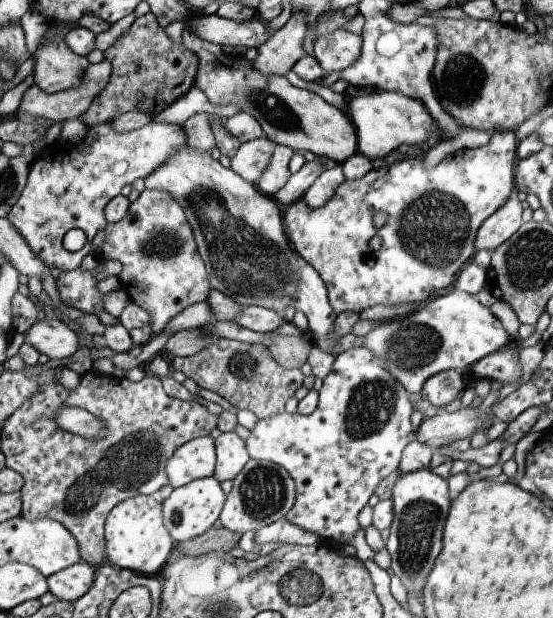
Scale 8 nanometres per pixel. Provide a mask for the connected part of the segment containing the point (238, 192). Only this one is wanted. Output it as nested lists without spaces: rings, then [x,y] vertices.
[[[187,141],[144,179],[144,187],[168,191],[184,207],[214,290],[236,298],[236,303],[245,308],[262,306],[283,315],[287,307],[294,307],[305,261],[290,251],[278,200],[264,195],[232,168],[224,167],[211,153],[188,147]]]

